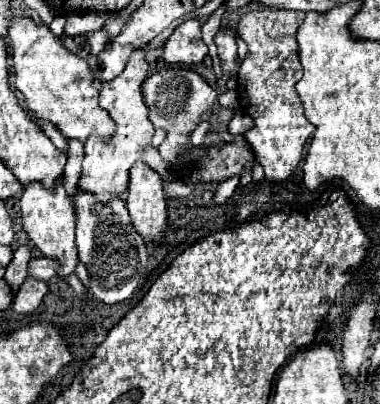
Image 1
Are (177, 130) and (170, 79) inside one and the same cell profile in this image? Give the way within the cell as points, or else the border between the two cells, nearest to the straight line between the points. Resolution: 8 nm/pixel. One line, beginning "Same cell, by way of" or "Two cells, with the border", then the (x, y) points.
Same cell, by way of (175, 123)

